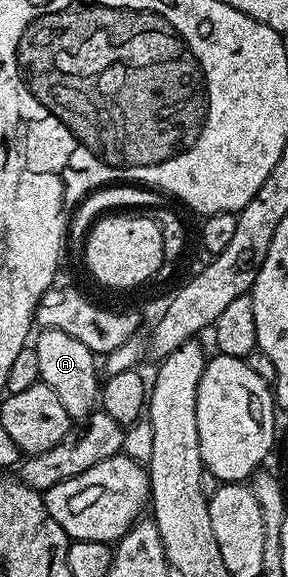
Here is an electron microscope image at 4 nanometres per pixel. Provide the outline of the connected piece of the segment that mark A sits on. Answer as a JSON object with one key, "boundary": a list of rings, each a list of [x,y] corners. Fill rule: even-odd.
{"boundary":[[[41,328],[39,332],[34,337],[34,348],[38,357],[40,381],[48,385],[50,391],[54,391],[54,395],[58,395],[58,400],[62,403],[62,407],[66,407],[69,417],[87,418],[98,401],[97,354],[91,353],[86,343],[78,343],[74,335],[66,335],[66,331]]]}

